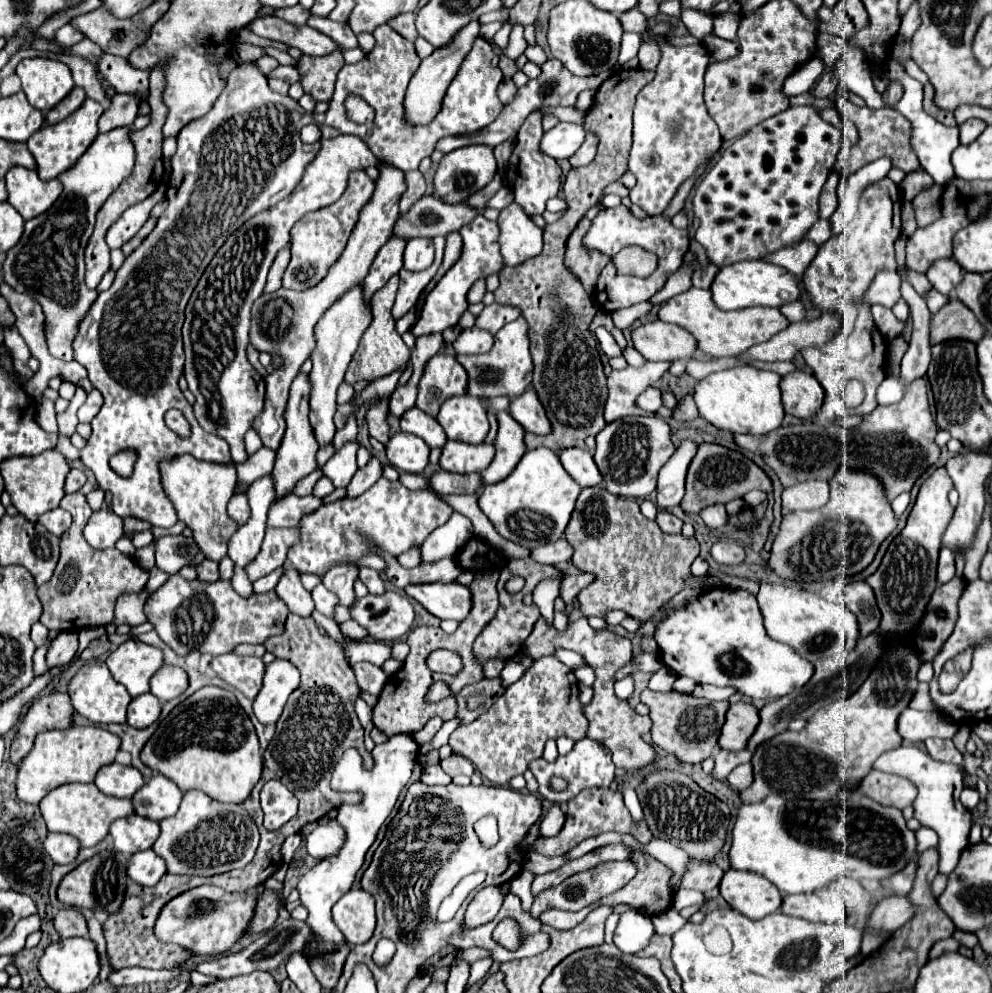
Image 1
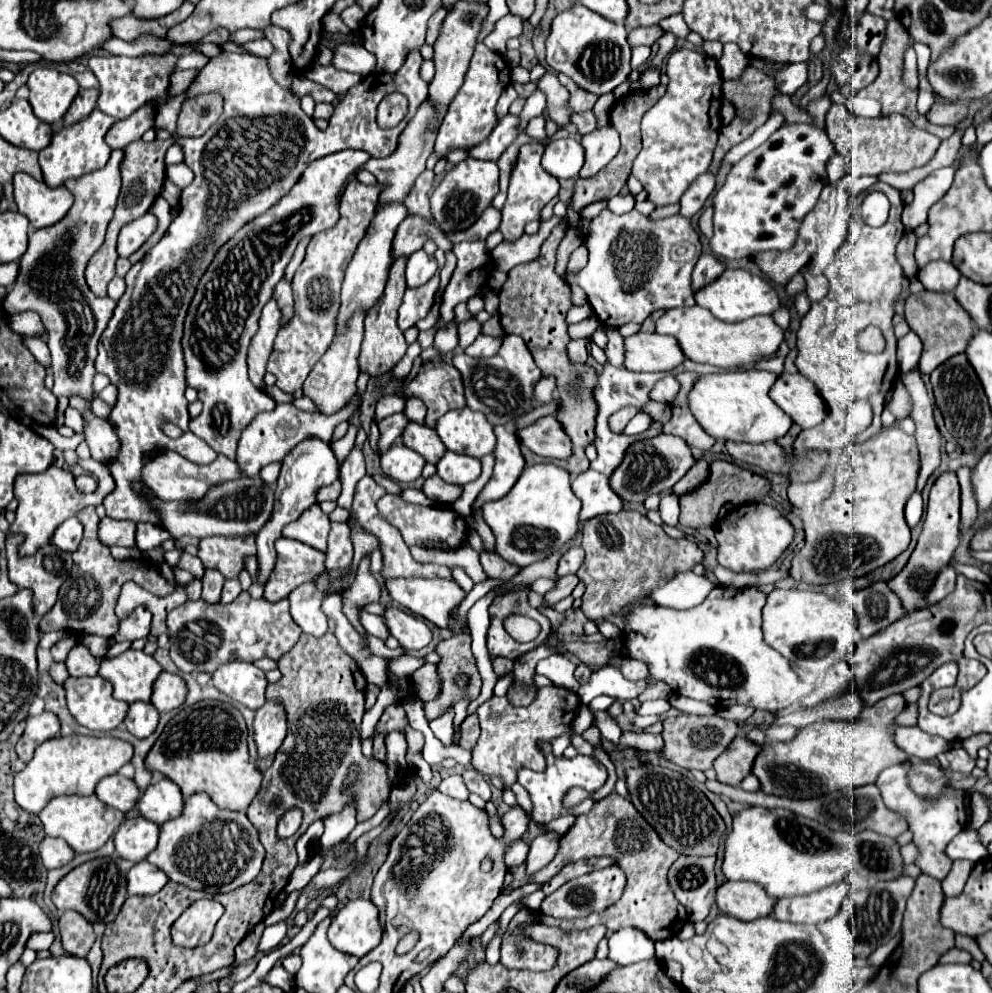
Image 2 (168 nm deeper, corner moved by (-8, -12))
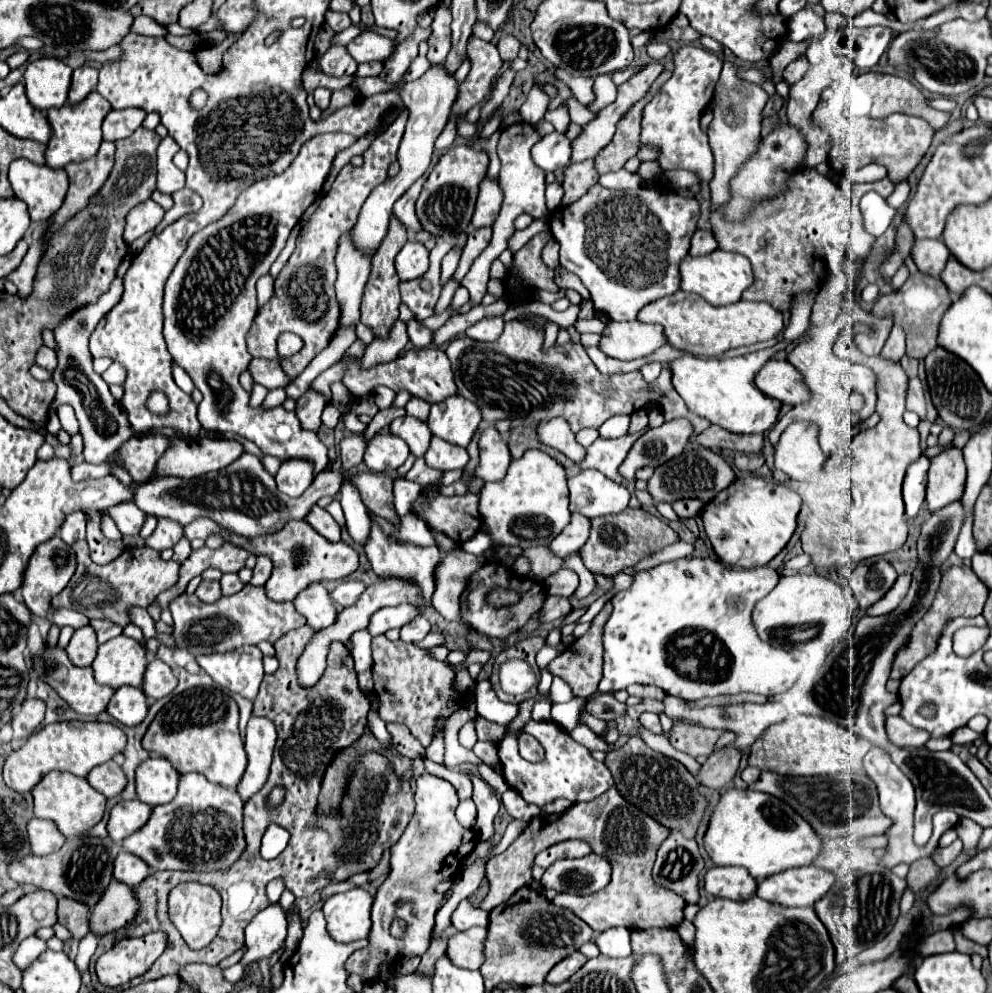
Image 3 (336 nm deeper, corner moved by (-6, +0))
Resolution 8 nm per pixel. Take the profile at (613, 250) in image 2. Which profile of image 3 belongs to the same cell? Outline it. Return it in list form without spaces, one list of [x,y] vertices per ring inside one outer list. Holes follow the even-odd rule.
[[[595,184],[583,198],[571,206],[561,206],[551,214],[549,226],[561,244],[559,262],[569,272],[577,274],[587,286],[595,310],[607,314],[609,320],[635,320],[639,310],[657,298],[671,296],[681,286],[679,264],[689,254],[691,236],[699,222],[699,202],[679,196],[663,186],[647,186],[637,190],[607,190]]]

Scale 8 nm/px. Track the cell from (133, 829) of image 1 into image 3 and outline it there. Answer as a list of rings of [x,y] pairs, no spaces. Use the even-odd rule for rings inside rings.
[[[133,798],[133,800],[121,800],[113,806],[111,816],[109,816],[109,838],[113,842],[121,842],[125,840],[125,836],[137,832],[139,828],[143,828],[143,824],[147,824],[149,816],[151,816],[151,806],[145,806],[141,800]]]

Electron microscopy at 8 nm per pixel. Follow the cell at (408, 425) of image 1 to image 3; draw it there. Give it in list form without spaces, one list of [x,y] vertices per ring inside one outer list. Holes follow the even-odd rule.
[[[401,416],[397,420],[391,422],[391,434],[403,438],[409,444],[411,454],[415,456],[423,456],[425,448],[429,448],[429,440],[431,440],[431,432],[429,426],[413,416]]]

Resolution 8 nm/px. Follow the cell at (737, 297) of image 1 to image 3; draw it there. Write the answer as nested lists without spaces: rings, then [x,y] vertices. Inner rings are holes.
[[[715,250],[715,252],[707,254],[707,256],[699,256],[699,258],[687,256],[681,262],[681,290],[699,294],[713,306],[727,306],[727,304],[733,304],[733,302],[741,300],[743,292],[753,282],[755,282],[753,268],[751,268],[749,260],[745,256],[741,256],[741,254]]]

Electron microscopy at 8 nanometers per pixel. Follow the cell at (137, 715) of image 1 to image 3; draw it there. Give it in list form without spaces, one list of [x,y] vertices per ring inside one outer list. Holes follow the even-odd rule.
[[[123,686],[111,698],[107,712],[125,726],[137,726],[145,720],[147,708],[149,708],[149,704],[147,704],[147,698],[141,692],[141,688]]]

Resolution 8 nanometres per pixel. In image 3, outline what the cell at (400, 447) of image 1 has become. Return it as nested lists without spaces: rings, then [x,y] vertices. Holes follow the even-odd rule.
[[[375,434],[369,440],[363,462],[367,464],[369,470],[389,472],[403,466],[407,456],[409,456],[409,446],[405,446],[405,440],[393,434]]]

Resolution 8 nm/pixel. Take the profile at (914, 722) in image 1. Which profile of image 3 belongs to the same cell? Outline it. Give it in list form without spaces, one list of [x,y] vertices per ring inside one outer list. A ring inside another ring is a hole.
[[[887,716],[885,726],[887,726],[889,740],[901,748],[921,748],[931,738],[929,732],[909,726],[907,720],[903,720],[901,716]]]

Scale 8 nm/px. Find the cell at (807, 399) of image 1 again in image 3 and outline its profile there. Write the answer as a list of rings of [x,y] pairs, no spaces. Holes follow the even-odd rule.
[[[769,360],[755,376],[755,384],[767,396],[789,406],[805,404],[809,400],[809,388],[805,388],[801,372],[797,372],[787,360]]]

